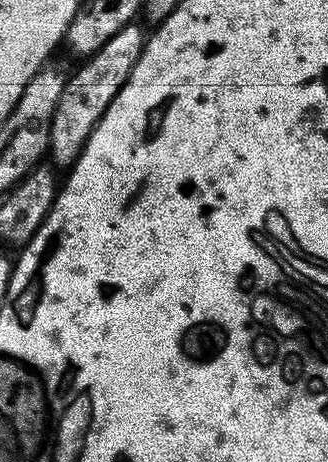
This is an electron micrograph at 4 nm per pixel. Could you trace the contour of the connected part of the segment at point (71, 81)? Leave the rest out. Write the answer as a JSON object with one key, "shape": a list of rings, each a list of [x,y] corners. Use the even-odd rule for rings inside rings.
{"shape":[[[134,22],[123,26],[119,34],[107,38],[101,49],[93,56],[82,59],[74,72],[68,73],[68,80],[59,94],[58,105],[55,106],[54,117],[51,118],[51,138],[48,155],[53,156],[52,163],[58,169],[68,170],[81,157],[81,151],[89,141],[95,126],[107,114],[107,106],[123,90],[131,70],[135,70],[135,62],[139,62],[141,51],[145,49],[147,32],[140,23]]]}

